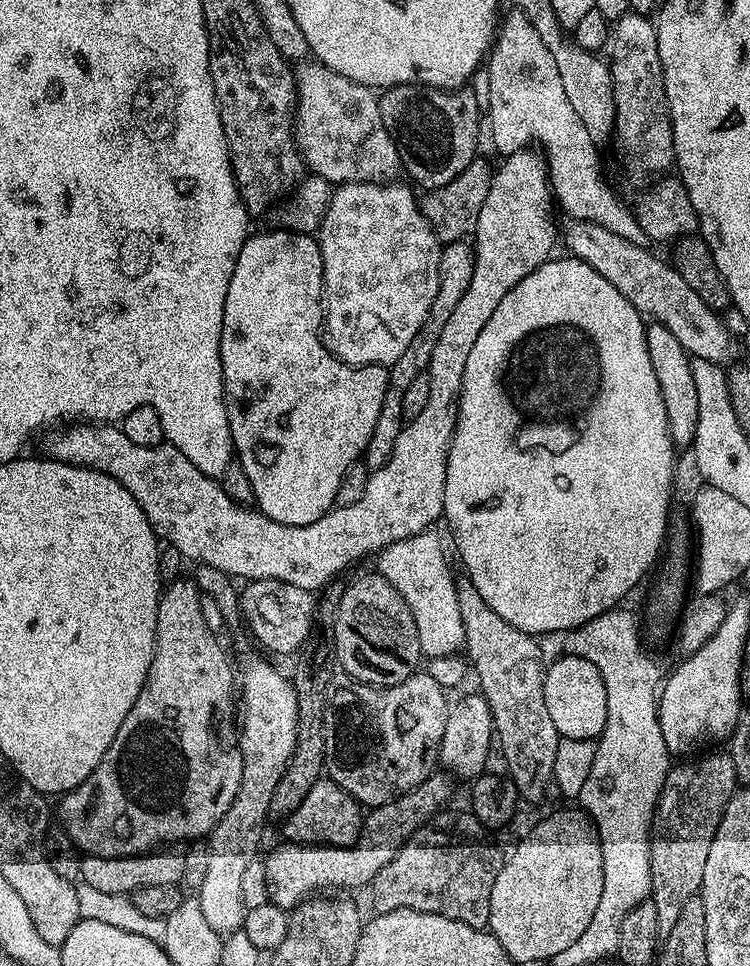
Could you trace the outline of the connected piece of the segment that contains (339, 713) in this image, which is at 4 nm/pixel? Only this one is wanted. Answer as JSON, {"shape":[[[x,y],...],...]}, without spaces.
{"shape":[[[417,671],[415,676],[406,678],[406,682],[395,684],[389,688],[378,688],[375,684],[362,684],[359,682],[344,682],[341,688],[333,687],[328,693],[328,704],[324,707],[324,741],[326,750],[324,751],[324,765],[326,767],[327,779],[337,784],[343,792],[348,792],[356,799],[361,806],[379,806],[389,804],[391,800],[396,800],[399,796],[405,796],[407,792],[413,792],[415,788],[427,776],[437,771],[440,758],[440,747],[442,746],[442,734],[446,734],[446,718],[450,707],[450,700],[447,700],[446,690],[427,671]]]}

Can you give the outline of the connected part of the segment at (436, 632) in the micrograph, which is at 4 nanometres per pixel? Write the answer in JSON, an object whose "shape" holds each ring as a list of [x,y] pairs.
{"shape":[[[436,530],[419,532],[388,544],[378,553],[380,575],[406,598],[410,614],[414,614],[414,626],[418,626],[420,651],[425,657],[455,656],[464,648],[462,614],[458,614],[458,594],[444,544]]]}

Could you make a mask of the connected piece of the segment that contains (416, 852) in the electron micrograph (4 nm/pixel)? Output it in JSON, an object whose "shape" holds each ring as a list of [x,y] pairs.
{"shape":[[[464,812],[437,814],[396,853],[396,857],[373,878],[372,912],[379,914],[409,908],[488,928],[490,890],[502,863],[502,852],[487,840],[486,829],[475,816]]]}

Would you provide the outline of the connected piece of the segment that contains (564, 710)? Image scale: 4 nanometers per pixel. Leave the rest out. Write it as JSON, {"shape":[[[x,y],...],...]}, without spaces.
{"shape":[[[561,654],[556,661],[549,663],[544,669],[544,697],[546,710],[554,721],[560,737],[566,740],[595,741],[596,735],[603,733],[608,726],[608,691],[604,685],[602,674],[598,674],[598,666],[594,662],[586,662],[581,656]]]}

